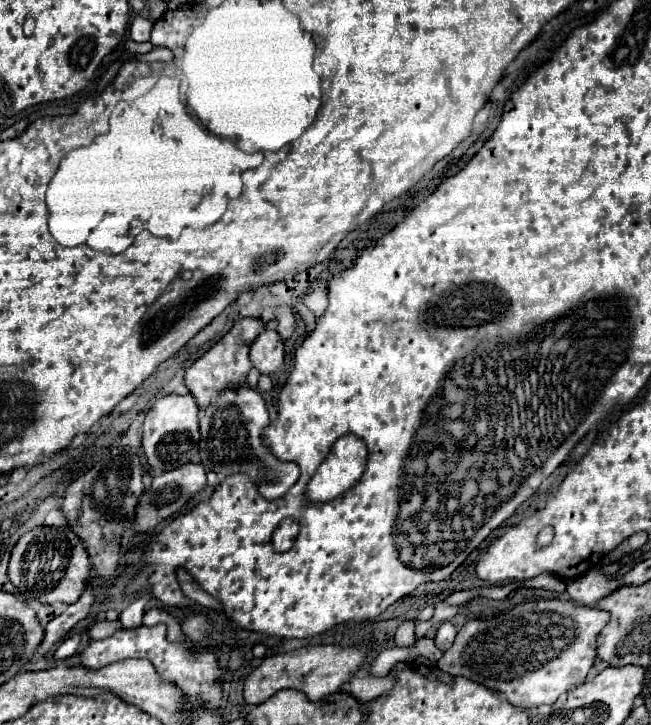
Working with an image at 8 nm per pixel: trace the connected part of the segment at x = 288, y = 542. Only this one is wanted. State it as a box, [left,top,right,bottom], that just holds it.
[273,518,299,552]

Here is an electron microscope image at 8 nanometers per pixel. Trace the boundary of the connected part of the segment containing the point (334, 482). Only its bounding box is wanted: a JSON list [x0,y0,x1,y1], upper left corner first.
[307,436,367,502]

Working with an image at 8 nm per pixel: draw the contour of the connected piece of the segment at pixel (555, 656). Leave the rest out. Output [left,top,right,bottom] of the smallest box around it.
[437,598,609,708]

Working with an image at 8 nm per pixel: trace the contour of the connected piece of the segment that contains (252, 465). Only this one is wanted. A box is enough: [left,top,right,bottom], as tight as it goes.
[199,388,299,500]

